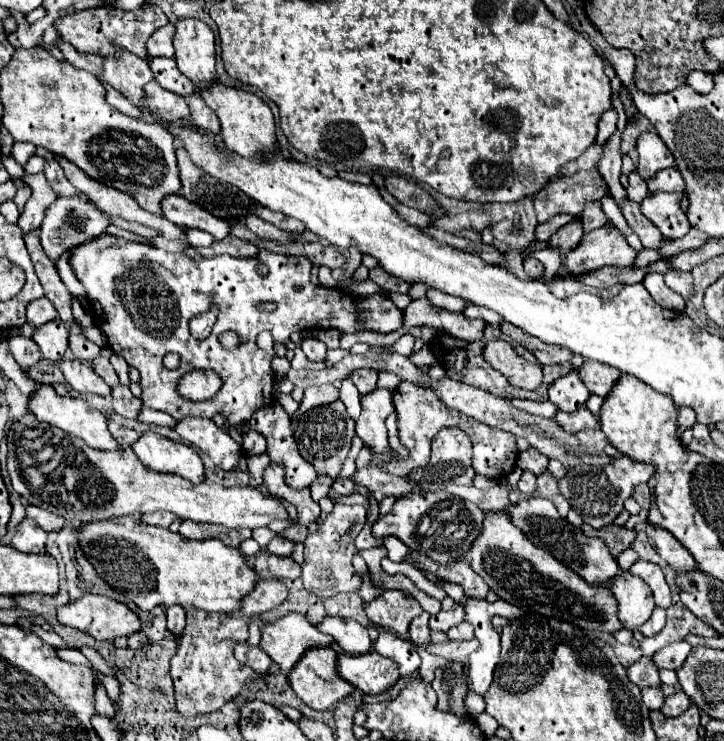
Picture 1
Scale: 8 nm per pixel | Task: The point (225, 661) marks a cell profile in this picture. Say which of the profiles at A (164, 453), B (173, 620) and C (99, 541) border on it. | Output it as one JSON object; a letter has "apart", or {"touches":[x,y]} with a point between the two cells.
{"A":"apart","B":{"touches":[185,623]},"C":{"touches":[214,611]}}

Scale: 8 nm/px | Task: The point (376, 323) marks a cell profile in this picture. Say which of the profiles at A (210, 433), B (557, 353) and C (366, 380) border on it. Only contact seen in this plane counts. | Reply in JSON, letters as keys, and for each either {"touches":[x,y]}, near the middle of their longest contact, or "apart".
{"A":{"touches":[195,415]},"B":"apart","C":"apart"}

